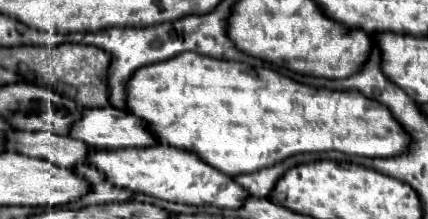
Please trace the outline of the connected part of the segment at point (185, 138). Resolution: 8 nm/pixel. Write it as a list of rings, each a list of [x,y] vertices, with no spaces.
[[[196,52],[178,54],[168,62],[156,62],[136,70],[126,86],[126,110],[132,110],[132,114],[148,122],[148,130],[156,134],[158,144],[188,150],[208,166],[228,172],[230,176],[256,172],[302,152],[338,150],[352,156],[386,158],[406,152],[410,144],[410,136],[392,118],[390,110],[364,98],[360,92],[312,88],[270,68],[252,68],[240,62],[204,58]]]

